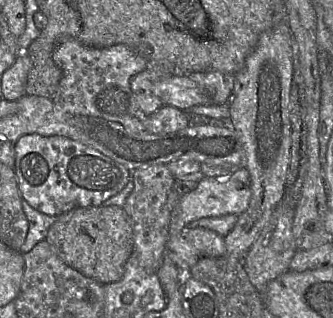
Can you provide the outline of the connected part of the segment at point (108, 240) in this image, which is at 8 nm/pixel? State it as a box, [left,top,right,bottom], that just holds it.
[45,206,134,284]

